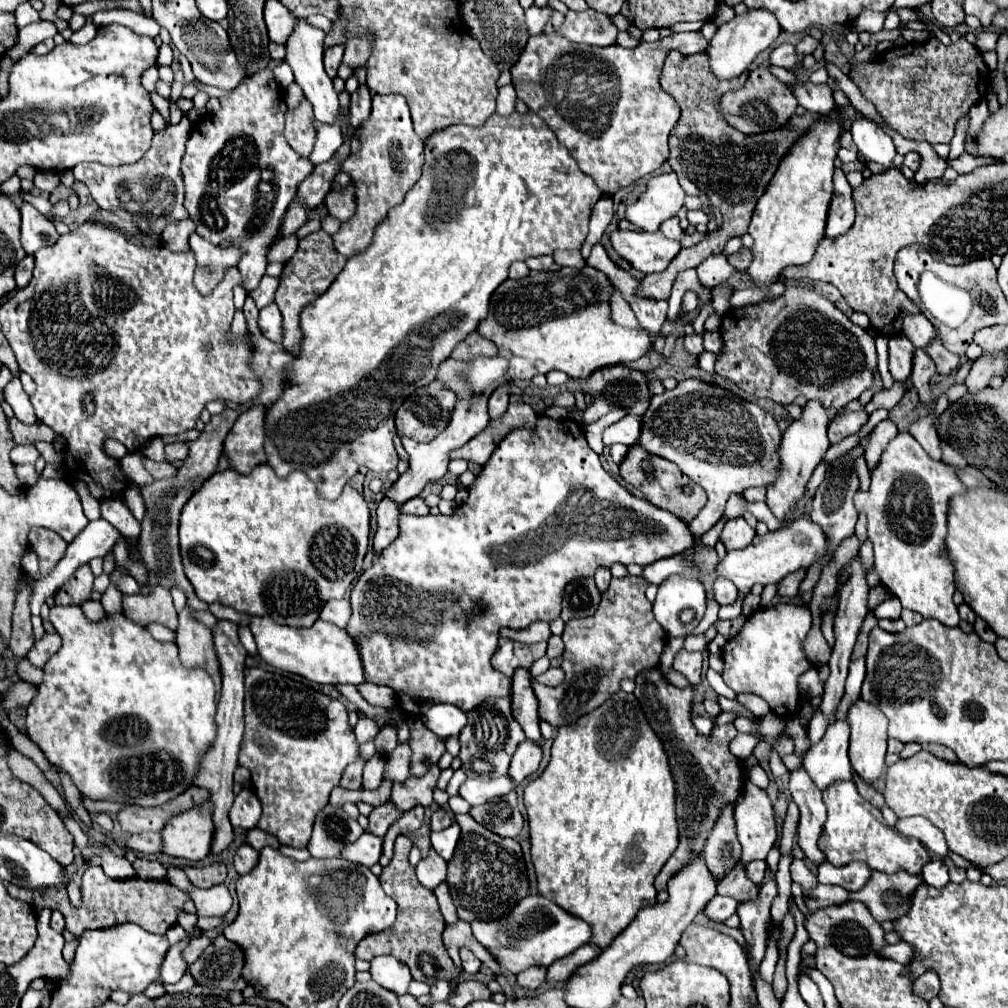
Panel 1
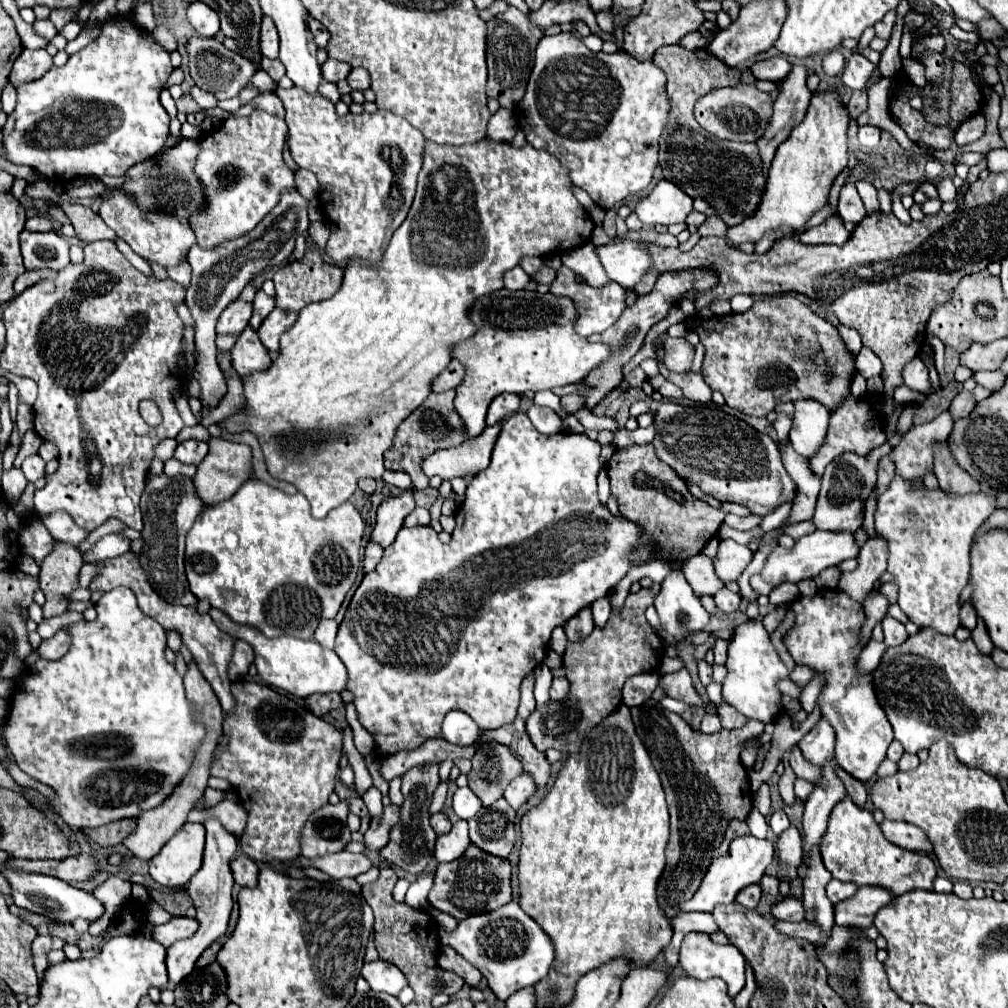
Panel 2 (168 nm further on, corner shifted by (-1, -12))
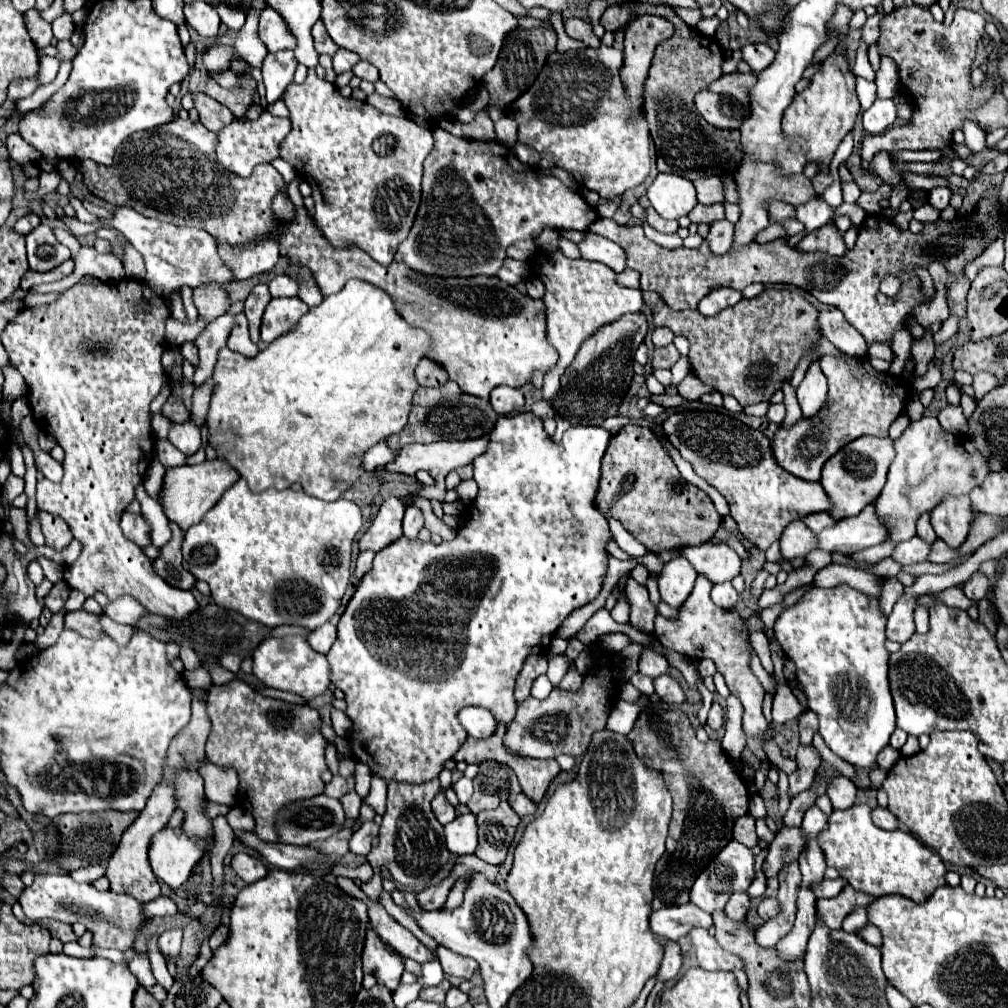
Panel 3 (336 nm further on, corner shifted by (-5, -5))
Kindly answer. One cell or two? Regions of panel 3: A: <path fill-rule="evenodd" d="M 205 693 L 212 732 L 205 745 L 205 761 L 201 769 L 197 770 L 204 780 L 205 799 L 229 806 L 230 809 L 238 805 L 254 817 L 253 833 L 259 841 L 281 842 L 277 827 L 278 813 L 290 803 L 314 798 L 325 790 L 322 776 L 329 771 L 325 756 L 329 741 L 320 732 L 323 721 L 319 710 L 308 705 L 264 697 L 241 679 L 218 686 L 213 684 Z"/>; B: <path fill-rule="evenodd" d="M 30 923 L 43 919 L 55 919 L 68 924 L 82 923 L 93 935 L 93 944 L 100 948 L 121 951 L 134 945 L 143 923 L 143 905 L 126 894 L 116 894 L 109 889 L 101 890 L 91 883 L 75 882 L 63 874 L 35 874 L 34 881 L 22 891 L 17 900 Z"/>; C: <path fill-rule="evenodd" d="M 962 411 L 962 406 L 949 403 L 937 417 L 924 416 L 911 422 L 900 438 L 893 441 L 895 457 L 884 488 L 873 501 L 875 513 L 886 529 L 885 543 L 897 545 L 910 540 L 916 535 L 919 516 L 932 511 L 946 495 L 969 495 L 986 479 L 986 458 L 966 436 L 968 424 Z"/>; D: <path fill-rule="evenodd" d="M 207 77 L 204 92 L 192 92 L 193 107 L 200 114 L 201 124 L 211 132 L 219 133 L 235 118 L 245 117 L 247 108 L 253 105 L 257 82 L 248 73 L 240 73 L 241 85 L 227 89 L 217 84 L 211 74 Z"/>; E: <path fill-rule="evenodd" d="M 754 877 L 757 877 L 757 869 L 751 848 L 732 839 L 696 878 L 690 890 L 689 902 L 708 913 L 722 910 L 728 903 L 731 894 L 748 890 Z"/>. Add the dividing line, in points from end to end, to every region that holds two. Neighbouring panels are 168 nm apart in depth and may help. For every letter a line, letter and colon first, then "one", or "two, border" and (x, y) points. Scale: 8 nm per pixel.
A: two, border (205, 759), (220, 767), (232, 768), (236, 772), (238, 778), (237, 804)
B: one
C: two, border (937, 416), (938, 422), (944, 429), (954, 434), (965, 436)
D: two, border (203, 92), (225, 105), (235, 117)
E: one

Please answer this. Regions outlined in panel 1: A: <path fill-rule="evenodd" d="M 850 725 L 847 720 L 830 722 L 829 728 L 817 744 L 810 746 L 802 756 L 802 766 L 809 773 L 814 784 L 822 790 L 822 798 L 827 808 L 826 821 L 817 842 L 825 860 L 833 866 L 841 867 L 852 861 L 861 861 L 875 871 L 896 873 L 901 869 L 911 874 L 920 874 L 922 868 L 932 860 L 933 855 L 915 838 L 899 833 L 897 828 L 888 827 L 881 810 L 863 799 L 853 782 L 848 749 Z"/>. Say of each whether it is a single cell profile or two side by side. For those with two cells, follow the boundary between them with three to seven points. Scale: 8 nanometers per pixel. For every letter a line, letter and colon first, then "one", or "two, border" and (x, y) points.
A: two, border (851, 780), (835, 780), (822, 790)

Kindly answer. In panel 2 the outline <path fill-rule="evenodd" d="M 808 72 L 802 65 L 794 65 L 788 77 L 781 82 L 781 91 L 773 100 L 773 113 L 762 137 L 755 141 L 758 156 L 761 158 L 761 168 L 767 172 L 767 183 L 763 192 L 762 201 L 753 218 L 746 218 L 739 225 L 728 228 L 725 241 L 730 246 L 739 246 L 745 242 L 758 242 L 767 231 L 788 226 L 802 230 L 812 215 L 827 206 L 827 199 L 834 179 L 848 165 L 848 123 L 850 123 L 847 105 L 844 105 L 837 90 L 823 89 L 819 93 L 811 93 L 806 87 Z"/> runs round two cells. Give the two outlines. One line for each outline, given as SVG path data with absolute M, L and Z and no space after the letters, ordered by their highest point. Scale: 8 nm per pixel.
M794 65L788 77L781 82L781 91L773 100L773 113L762 137L755 141L761 168L767 172L771 167L777 145L787 139L799 122L804 120L813 95L806 87L808 72L802 65Z
M823 89L813 93L804 120L777 145L757 212L753 218L729 226L724 238L727 244L739 246L745 242L758 242L767 231L780 226L802 230L812 215L827 206L834 179L848 165L847 131L851 115L846 108L837 90Z

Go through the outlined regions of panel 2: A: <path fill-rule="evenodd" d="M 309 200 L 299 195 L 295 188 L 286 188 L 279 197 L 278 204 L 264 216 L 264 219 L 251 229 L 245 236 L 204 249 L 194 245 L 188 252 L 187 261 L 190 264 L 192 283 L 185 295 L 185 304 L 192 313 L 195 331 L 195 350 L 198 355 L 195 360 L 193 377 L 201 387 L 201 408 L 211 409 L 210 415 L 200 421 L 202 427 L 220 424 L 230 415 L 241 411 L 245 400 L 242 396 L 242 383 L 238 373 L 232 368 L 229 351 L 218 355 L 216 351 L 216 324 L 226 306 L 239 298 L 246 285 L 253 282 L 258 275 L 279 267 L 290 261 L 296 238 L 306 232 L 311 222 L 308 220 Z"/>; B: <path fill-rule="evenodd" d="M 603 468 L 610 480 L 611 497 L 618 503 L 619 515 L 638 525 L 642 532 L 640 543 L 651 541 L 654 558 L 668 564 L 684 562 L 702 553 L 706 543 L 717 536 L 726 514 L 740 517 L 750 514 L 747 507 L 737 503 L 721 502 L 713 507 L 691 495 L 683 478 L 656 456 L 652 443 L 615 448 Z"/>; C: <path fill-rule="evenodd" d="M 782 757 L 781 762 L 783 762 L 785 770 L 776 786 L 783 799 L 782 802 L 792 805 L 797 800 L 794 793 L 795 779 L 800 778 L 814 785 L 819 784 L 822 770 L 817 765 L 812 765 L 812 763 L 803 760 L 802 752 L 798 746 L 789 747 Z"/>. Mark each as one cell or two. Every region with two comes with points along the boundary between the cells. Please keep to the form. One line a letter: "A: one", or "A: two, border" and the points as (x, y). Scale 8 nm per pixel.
A: two, border (218, 355), (216, 359), (218, 366), (224, 373), (226, 391), (221, 400), (211, 409)
B: one
C: two, border (795, 746), (790, 752), (788, 763), (796, 778)

